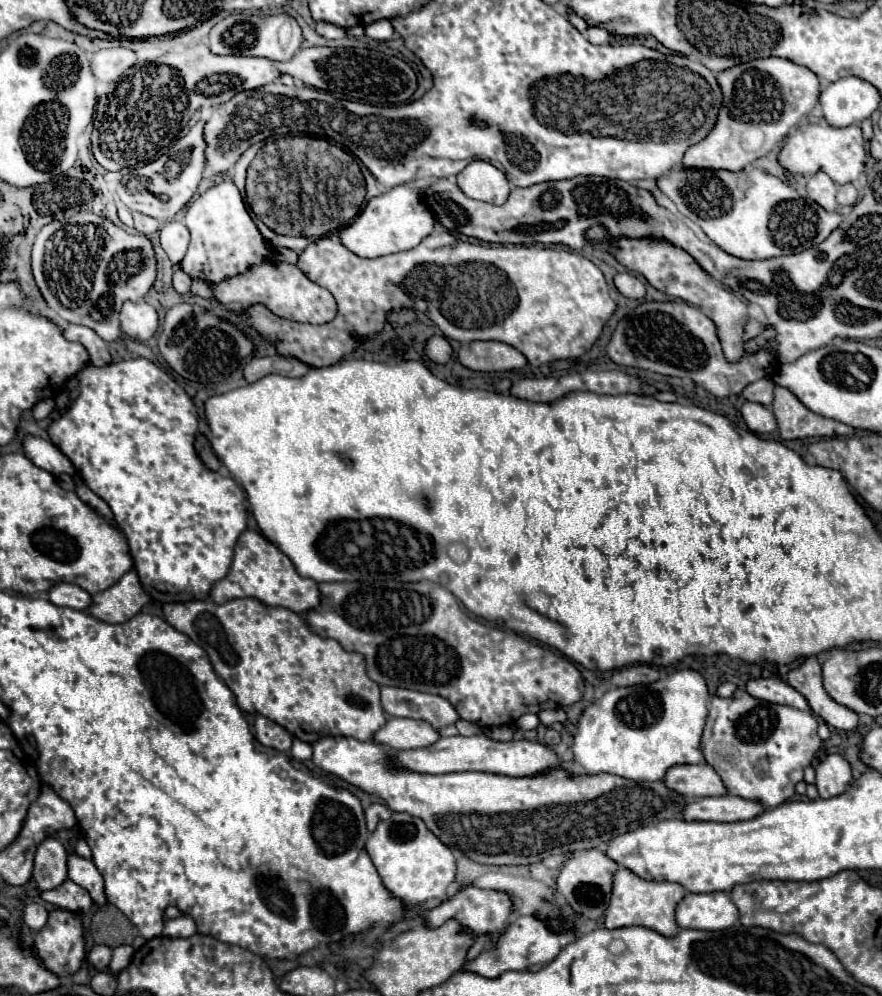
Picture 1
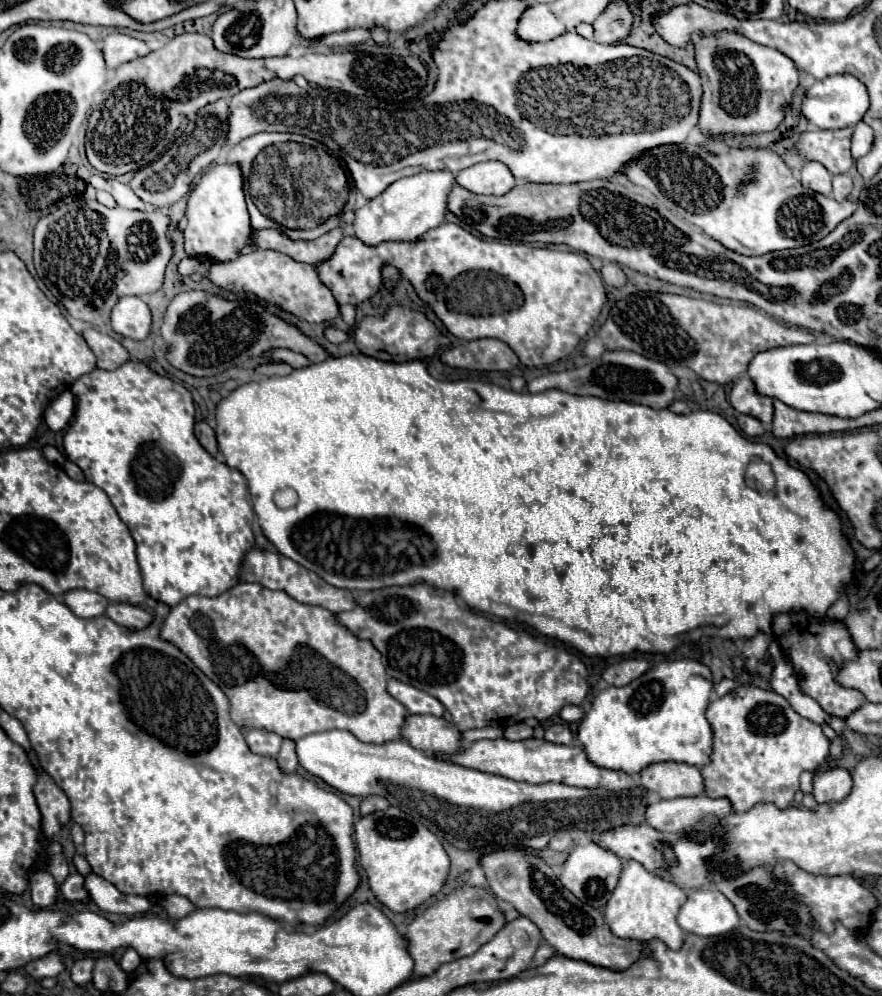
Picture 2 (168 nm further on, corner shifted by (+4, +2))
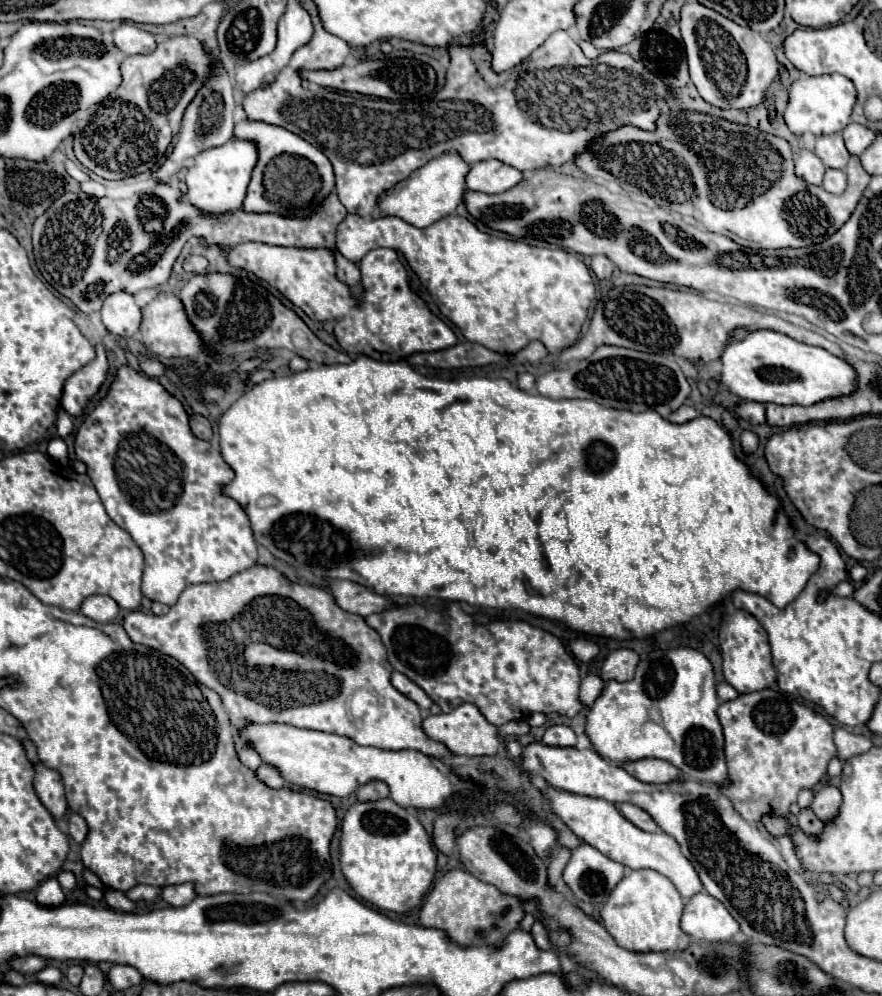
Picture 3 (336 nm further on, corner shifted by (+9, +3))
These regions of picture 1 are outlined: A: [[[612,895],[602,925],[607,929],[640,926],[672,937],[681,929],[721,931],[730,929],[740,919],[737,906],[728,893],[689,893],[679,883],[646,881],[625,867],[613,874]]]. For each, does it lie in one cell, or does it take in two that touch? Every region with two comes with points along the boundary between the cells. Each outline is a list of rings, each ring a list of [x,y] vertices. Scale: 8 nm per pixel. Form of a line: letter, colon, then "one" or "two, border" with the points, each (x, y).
A: two, border (686, 892), (677, 903), (674, 912), (675, 922), (680, 927)

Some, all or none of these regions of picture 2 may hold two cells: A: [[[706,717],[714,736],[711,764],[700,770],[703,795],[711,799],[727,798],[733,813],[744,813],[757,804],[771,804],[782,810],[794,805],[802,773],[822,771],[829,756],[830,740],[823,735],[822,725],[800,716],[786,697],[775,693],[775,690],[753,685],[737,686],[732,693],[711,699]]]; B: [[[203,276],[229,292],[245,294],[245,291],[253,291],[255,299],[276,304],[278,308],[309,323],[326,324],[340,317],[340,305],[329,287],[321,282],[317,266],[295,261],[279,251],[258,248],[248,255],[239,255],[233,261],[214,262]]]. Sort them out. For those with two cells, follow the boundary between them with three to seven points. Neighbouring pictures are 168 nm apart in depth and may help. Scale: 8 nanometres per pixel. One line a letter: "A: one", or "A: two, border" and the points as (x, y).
A: one
B: one

